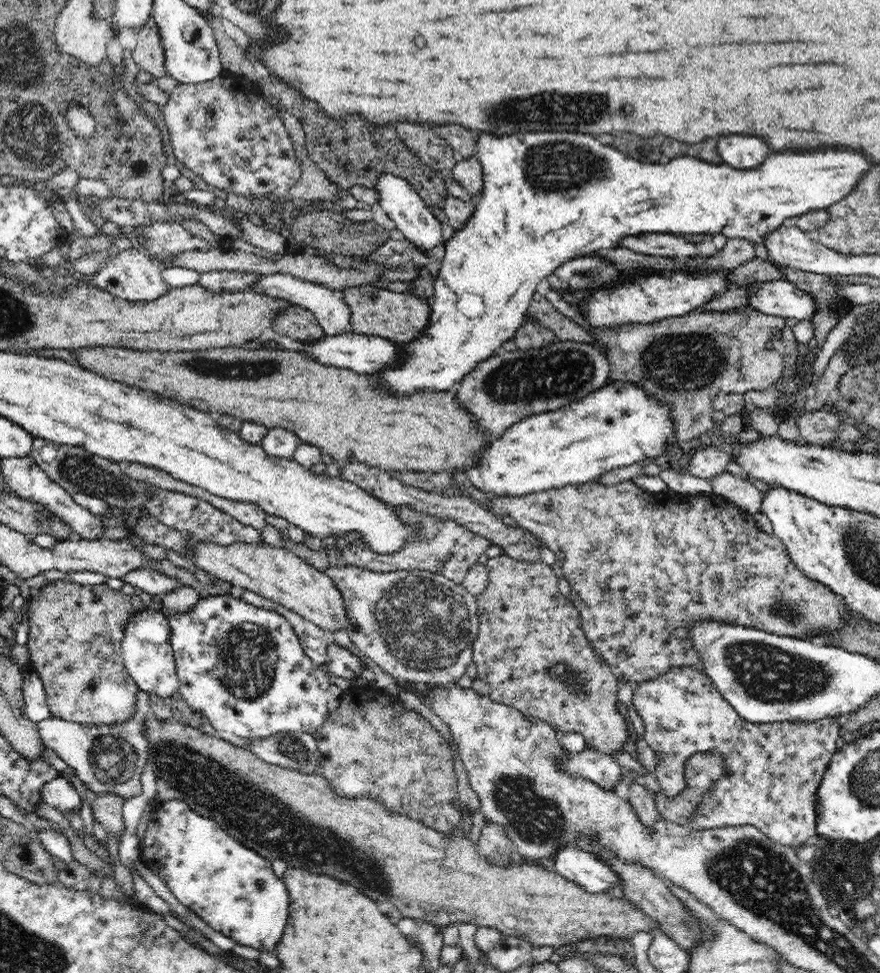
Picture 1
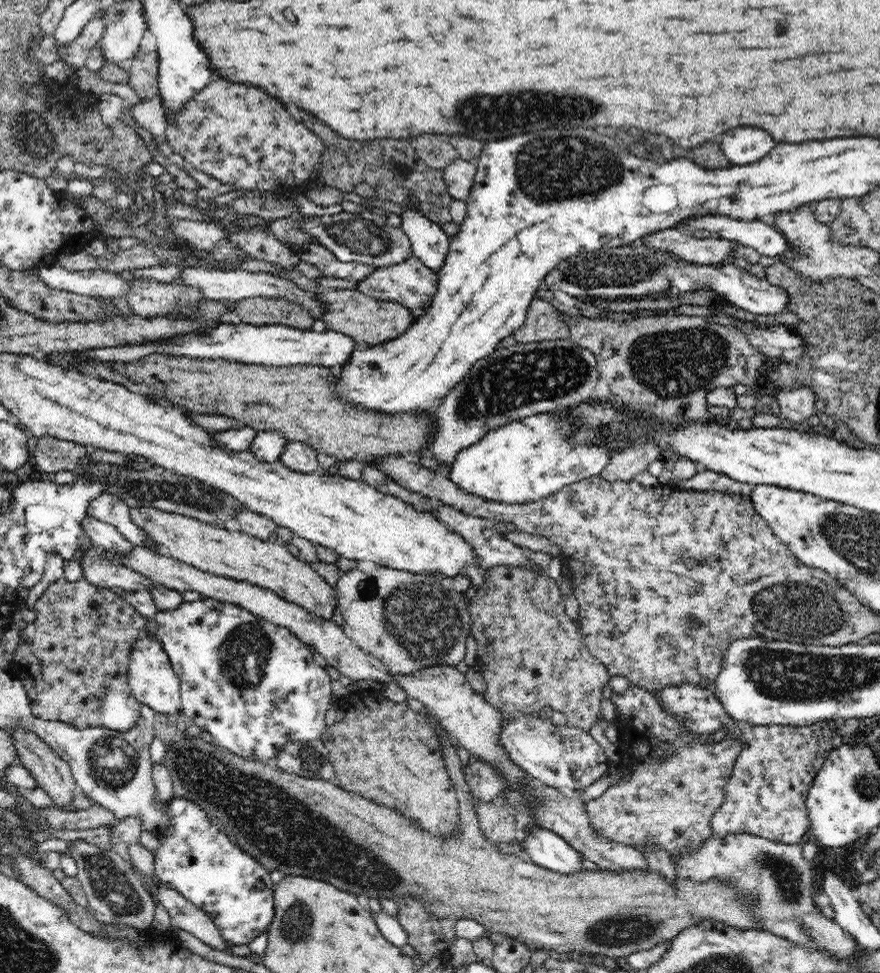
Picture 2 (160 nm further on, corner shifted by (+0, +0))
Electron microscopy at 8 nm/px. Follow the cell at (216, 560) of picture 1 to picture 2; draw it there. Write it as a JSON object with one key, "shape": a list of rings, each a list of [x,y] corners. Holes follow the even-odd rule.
{"shape":[[[130,507],[132,522],[153,542],[165,546],[169,555],[204,572],[247,582],[274,591],[278,597],[292,602],[322,619],[332,619],[338,607],[335,588],[324,581],[312,567],[290,554],[285,544],[263,541],[244,531],[228,531],[223,525],[205,523],[176,512],[152,507]]]}

